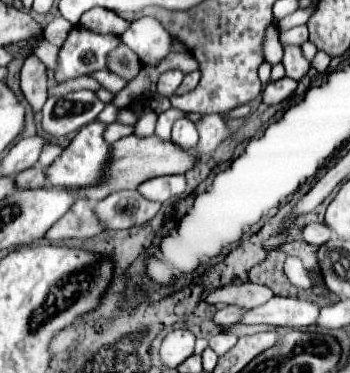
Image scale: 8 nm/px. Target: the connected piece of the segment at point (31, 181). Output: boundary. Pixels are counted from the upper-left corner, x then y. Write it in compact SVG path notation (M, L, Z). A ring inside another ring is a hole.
M40 163L16 175L18 189L38 189L38 187L44 187L44 183L46 183L46 167L42 167Z

